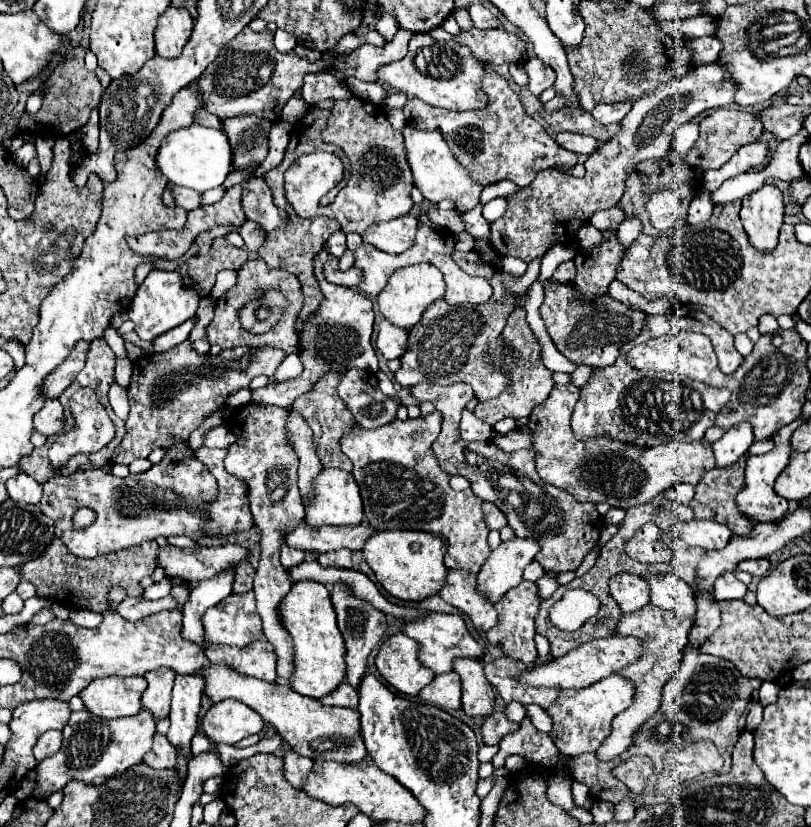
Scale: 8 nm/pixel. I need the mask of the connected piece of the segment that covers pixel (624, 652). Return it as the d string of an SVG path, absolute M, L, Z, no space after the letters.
M613 635L613 637L605 637L605 639L593 639L593 641L577 647L575 651L567 653L565 657L555 659L555 663L549 663L545 667L535 667L533 671L527 671L525 675L521 675L521 683L533 685L533 687L583 689L583 687L589 687L589 685L597 683L599 679L605 679L605 677L621 671L623 667L637 661L643 653L645 653L645 641L643 639L623 637L623 635Z

